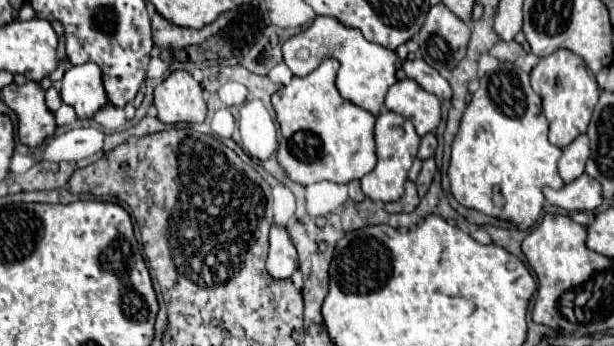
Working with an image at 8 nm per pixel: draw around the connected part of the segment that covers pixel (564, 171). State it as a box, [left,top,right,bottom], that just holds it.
[558,134,590,184]

